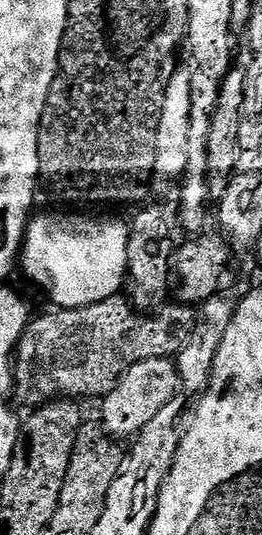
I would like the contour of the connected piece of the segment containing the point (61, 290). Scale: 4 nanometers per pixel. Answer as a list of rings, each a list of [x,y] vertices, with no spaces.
[[[35,215],[26,228],[20,266],[59,309],[84,307],[115,297],[125,283],[129,225],[88,216]]]

